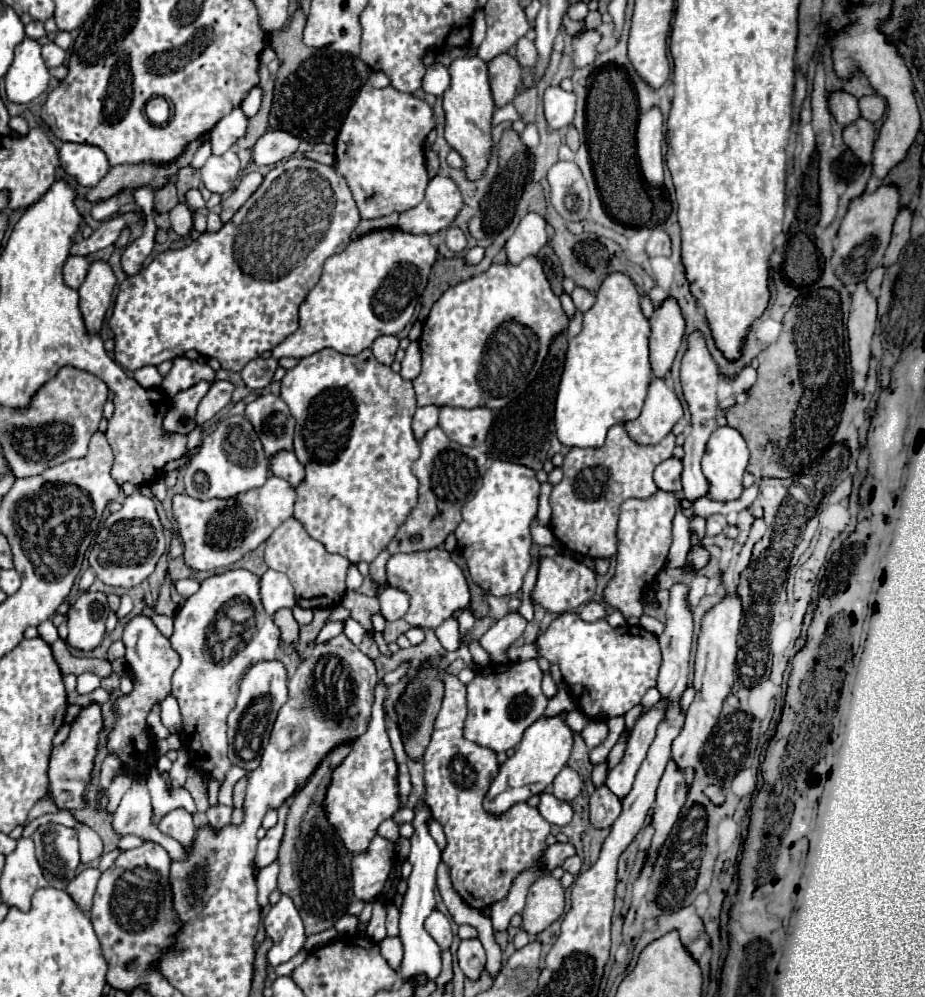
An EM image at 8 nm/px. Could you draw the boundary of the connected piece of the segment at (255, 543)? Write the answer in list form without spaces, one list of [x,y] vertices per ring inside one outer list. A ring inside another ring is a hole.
[[[268,476],[264,486],[242,492],[234,498],[198,500],[188,494],[174,494],[172,512],[178,534],[184,544],[184,562],[196,570],[206,572],[230,566],[256,550],[270,534],[292,516],[296,490],[278,476]]]

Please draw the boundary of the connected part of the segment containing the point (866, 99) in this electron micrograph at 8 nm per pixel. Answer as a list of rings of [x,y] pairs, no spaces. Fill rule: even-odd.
[[[872,94],[872,96],[862,96],[862,98],[858,100],[858,104],[860,104],[860,114],[862,114],[866,120],[870,120],[870,122],[876,122],[876,120],[880,120],[880,118],[884,116],[886,104],[884,104],[884,100],[882,100],[880,96],[876,96],[876,94]]]

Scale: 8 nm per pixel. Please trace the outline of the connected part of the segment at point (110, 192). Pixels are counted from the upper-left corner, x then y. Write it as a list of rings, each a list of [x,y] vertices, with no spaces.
[[[198,138],[192,144],[188,144],[184,154],[166,168],[158,168],[154,164],[114,166],[106,174],[106,178],[102,178],[102,182],[98,182],[98,186],[90,188],[84,194],[84,198],[88,202],[102,202],[102,200],[108,200],[108,198],[112,198],[124,190],[138,190],[138,186],[150,186],[152,190],[160,190],[168,184],[166,178],[174,178],[180,168],[184,168],[192,162],[192,156],[198,150],[198,146],[202,144],[202,140],[204,138]]]

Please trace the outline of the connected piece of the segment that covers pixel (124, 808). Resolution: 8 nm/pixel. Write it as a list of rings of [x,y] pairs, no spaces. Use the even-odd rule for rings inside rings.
[[[136,780],[132,788],[124,794],[114,818],[112,818],[112,828],[118,836],[140,836],[144,840],[152,840],[156,844],[162,844],[172,860],[184,860],[186,850],[180,842],[174,838],[162,834],[152,822],[150,822],[152,806],[150,806],[150,794],[146,788],[144,780]]]

